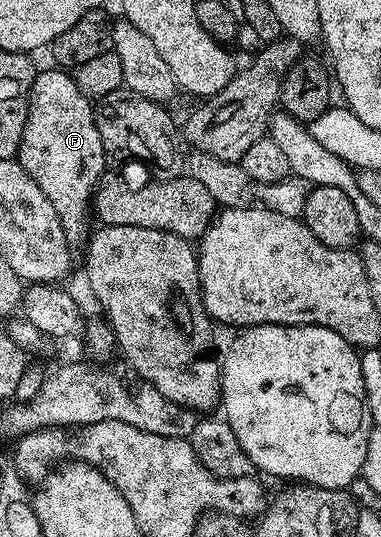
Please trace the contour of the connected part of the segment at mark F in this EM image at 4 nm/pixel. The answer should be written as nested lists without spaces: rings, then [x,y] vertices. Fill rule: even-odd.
[[[42,69],[33,81],[27,124],[17,158],[31,180],[43,188],[43,196],[55,204],[67,240],[70,244],[81,244],[91,233],[91,203],[97,183],[106,173],[107,155],[99,136],[94,103],[77,87],[72,73],[52,69]]]

